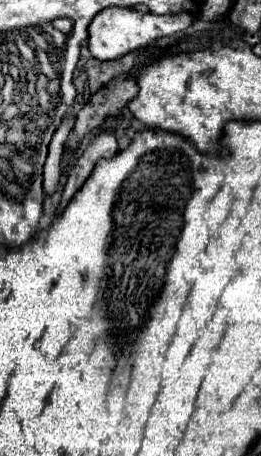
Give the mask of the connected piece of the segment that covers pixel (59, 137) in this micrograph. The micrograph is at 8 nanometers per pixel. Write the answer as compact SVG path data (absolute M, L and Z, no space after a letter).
M74 119L62 121L62 125L58 127L58 131L54 133L54 139L50 143L50 153L48 153L48 159L44 165L44 193L46 195L52 195L58 189L60 175L62 175L60 163L62 163L62 155L64 155L62 145L66 143L66 135L70 135L72 127L74 127Z

